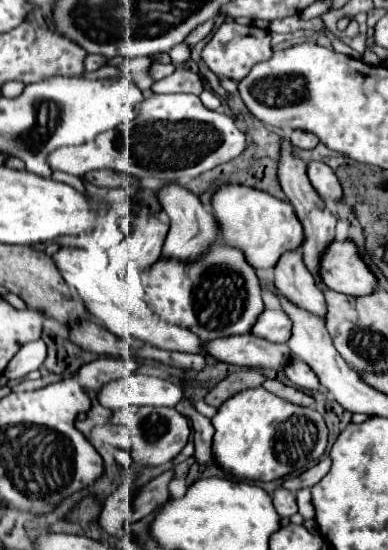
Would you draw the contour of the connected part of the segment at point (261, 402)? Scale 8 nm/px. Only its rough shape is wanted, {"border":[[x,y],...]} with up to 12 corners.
{"border":[[264,388],[212,418],[214,460],[272,482],[316,464],[328,426]]}

